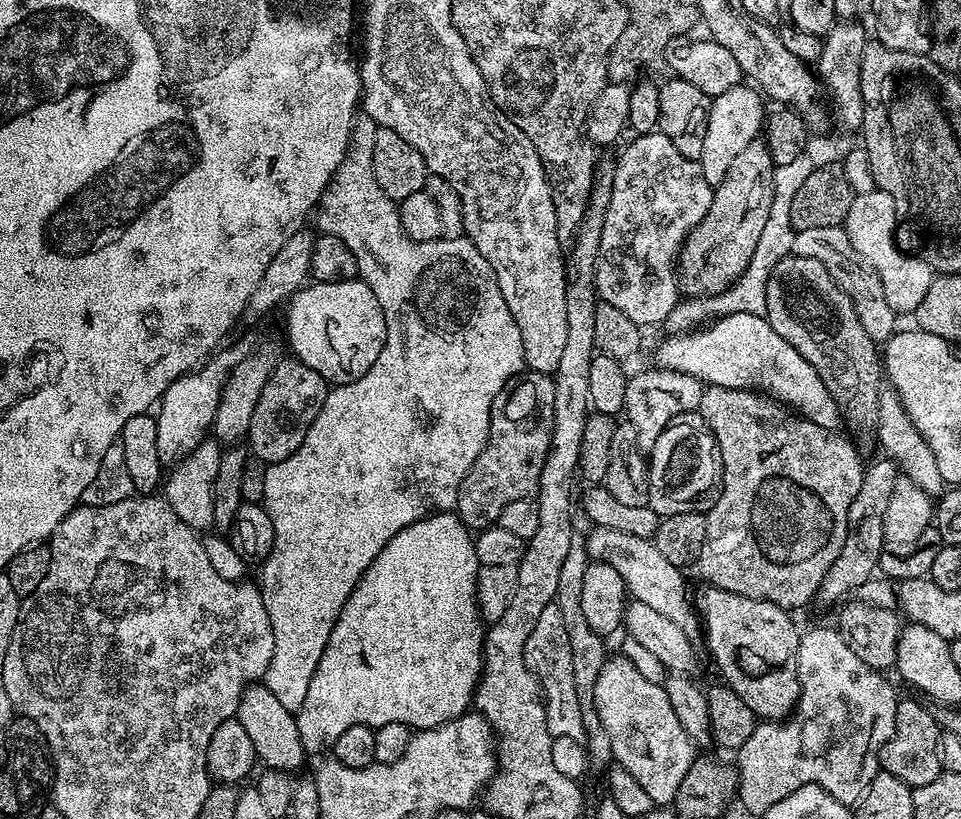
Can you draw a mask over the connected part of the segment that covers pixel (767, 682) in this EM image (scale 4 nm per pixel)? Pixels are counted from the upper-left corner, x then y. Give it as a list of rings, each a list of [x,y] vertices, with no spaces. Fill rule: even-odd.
[[[704,586],[700,593],[695,593],[694,607],[702,614],[702,632],[708,643],[708,652],[721,672],[723,683],[754,710],[754,714],[764,722],[780,722],[792,715],[792,709],[800,697],[802,673],[796,668],[798,658],[798,642],[800,632],[785,609],[774,606],[774,602],[766,602],[758,598],[746,598],[742,594],[734,594],[730,590],[722,590],[711,586]]]

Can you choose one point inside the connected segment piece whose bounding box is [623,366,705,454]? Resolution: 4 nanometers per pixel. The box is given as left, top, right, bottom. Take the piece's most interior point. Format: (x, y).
(654, 398)

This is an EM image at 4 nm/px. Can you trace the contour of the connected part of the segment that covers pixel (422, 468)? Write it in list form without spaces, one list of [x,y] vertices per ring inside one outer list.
[[[357,115],[352,124],[352,142],[344,161],[334,178],[326,186],[324,196],[320,199],[318,211],[314,216],[321,233],[336,235],[349,247],[351,254],[357,259],[359,279],[365,280],[374,290],[374,298],[378,298],[378,306],[382,306],[382,314],[386,318],[386,342],[382,354],[378,354],[378,362],[349,384],[337,384],[322,402],[322,410],[318,410],[318,418],[306,430],[306,438],[302,438],[302,446],[277,464],[266,467],[266,490],[262,501],[264,508],[270,514],[270,522],[274,522],[274,546],[268,559],[259,569],[260,580],[258,587],[260,597],[266,606],[266,614],[270,618],[270,626],[274,630],[274,658],[270,658],[270,666],[266,670],[262,683],[268,687],[270,694],[286,706],[286,710],[297,713],[302,710],[302,702],[306,698],[306,690],[310,687],[310,678],[314,678],[314,670],[318,670],[318,662],[326,650],[326,642],[330,642],[330,634],[354,590],[354,586],[362,578],[362,574],[382,554],[382,546],[394,538],[406,526],[432,515],[433,512],[450,512],[458,502],[460,484],[466,478],[468,471],[474,466],[478,454],[488,441],[492,410],[501,399],[502,393],[512,381],[525,371],[524,351],[522,350],[522,334],[518,334],[518,322],[514,322],[514,314],[510,314],[510,306],[506,306],[506,298],[502,298],[502,290],[498,286],[498,278],[482,258],[482,254],[472,241],[467,238],[441,238],[430,242],[412,240],[406,233],[400,221],[400,209],[397,201],[391,200],[378,186],[378,178],[374,178],[372,151],[378,125],[368,116]]]

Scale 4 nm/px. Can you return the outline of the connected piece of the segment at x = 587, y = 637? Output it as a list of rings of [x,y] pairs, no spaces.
[[[580,534],[573,535],[570,551],[562,562],[554,602],[558,606],[558,610],[562,610],[562,618],[566,621],[566,635],[570,641],[570,658],[574,665],[574,690],[578,690],[578,706],[582,710],[582,726],[584,727],[588,759],[602,770],[613,763],[612,747],[610,738],[602,726],[602,720],[598,718],[598,710],[594,706],[594,686],[598,683],[598,674],[602,672],[602,666],[610,658],[610,652],[604,649],[605,637],[594,634],[594,630],[590,630],[586,618],[582,615],[582,582],[589,562],[585,537]]]

